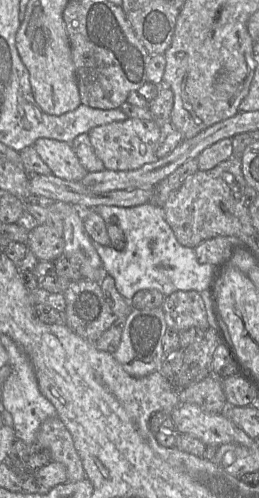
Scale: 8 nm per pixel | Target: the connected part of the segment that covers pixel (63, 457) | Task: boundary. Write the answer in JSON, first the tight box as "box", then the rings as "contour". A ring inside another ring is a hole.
{"box":[36,416,86,482],"contour":[[[58,416],[42,422],[36,434],[36,442],[50,451],[52,461],[60,462],[66,467],[69,482],[86,478],[72,435]]]}

